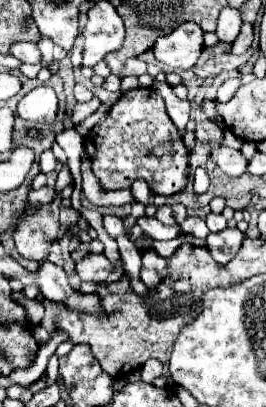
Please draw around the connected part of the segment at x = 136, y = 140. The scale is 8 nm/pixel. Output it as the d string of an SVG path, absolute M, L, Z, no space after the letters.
M152 88L124 92L108 116L84 136L84 148L104 190L130 188L136 178L144 178L154 194L168 196L180 192L188 182L188 150L166 114L162 96Z

